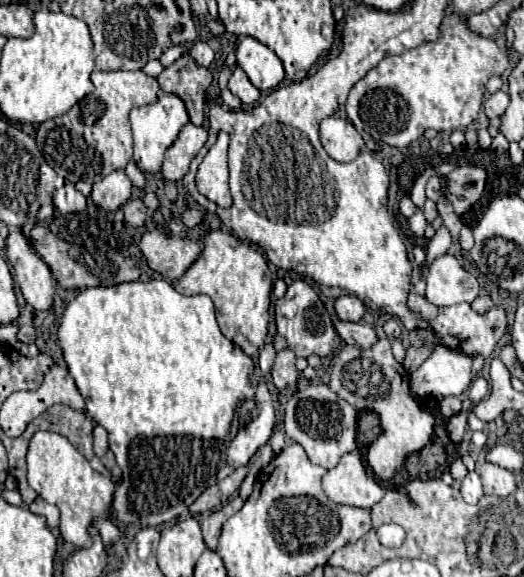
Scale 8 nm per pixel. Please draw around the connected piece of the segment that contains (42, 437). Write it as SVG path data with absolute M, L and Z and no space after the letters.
M35 431L29 441L27 451L27 481L47 503L53 503L61 511L61 537L73 547L89 547L91 537L87 533L87 525L95 523L105 547L111 547L121 531L111 521L111 499L115 485L109 477L95 471L89 461L59 433L53 431Z

